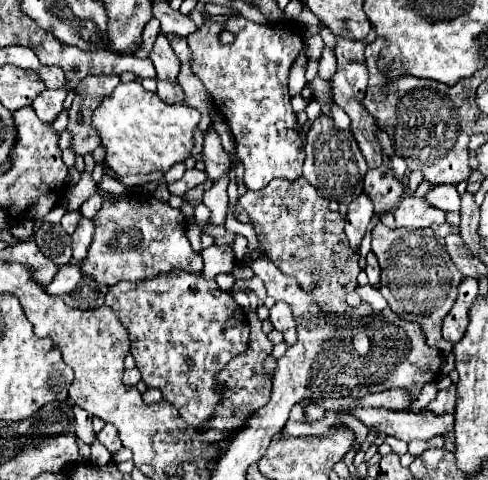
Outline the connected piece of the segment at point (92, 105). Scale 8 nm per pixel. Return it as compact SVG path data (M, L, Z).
M98 75L98 77L84 77L80 85L74 89L74 101L70 107L70 123L68 129L72 131L72 149L78 155L86 155L100 145L100 135L92 127L92 111L100 107L102 99L112 95L114 87L120 83L118 75Z

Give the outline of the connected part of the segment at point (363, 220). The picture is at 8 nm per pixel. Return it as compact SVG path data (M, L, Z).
M360 193L350 205L348 205L348 223L346 223L346 237L348 243L352 245L352 249L356 249L362 241L362 237L368 231L368 223L374 217L372 211L372 199L368 199L368 195Z

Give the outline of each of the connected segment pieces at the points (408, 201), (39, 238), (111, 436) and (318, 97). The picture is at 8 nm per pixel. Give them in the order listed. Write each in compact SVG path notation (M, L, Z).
M406 195L400 199L398 209L394 211L398 227L430 227L432 223L446 223L446 213L428 205L426 199Z
M42 221L34 235L34 241L40 247L40 251L56 265L66 265L72 261L72 241L60 225Z
M106 423L104 425L104 429L96 435L98 437L98 441L110 451L110 453L116 453L118 449L120 449L120 439L118 439L118 431L116 431L116 427L112 427L110 423Z
M317 75L312 83L308 83L308 85L310 85L310 89L312 89L312 97L314 97L314 101L318 101L322 107L324 107L324 105L332 107L334 99L332 99L331 87L327 81L320 79Z

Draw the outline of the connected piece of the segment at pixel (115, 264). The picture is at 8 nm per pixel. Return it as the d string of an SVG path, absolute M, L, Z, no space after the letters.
M124 197L120 201L104 199L102 209L94 217L96 233L84 261L78 263L84 275L112 287L120 281L142 283L168 271L202 271L202 257L192 251L186 237L186 219L182 211L154 197Z

